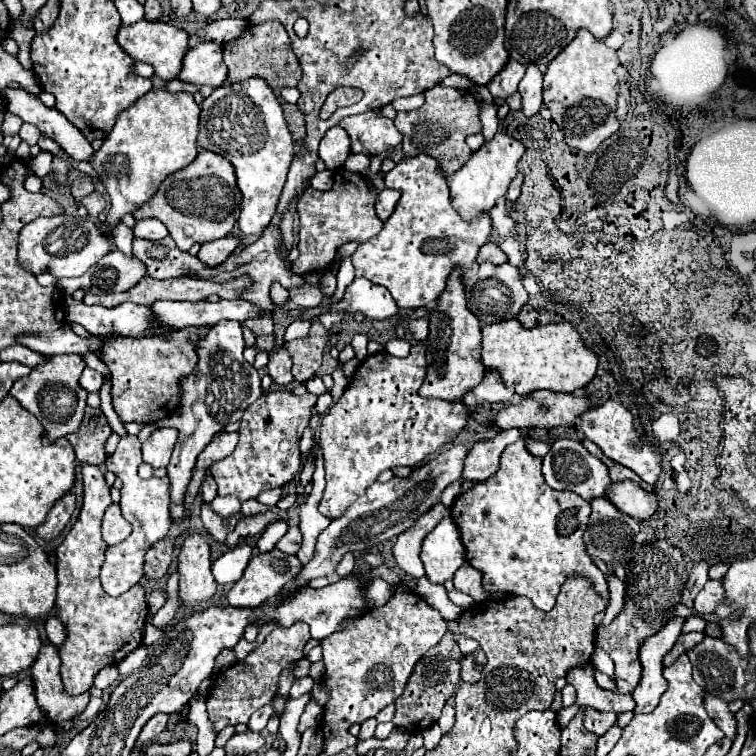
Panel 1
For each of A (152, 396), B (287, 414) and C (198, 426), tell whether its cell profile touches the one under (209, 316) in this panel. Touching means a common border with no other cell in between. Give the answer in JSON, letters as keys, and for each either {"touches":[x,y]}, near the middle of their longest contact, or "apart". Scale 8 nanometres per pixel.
{"A":{"touches":[190,327]},"B":"apart","C":{"touches":[226,319]}}

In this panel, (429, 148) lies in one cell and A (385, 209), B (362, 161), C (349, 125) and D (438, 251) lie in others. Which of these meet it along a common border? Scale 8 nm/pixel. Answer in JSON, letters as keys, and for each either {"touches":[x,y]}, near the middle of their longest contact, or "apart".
{"A":"apart","B":"apart","C":{"touches":[398,131]},"D":{"touches":[434,158]}}

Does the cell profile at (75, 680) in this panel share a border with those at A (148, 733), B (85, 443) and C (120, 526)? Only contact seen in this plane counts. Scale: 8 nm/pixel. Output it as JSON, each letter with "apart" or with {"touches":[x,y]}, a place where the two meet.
{"A":"apart","B":{"touches":[88,463]},"C":{"touches":[101,526]}}

